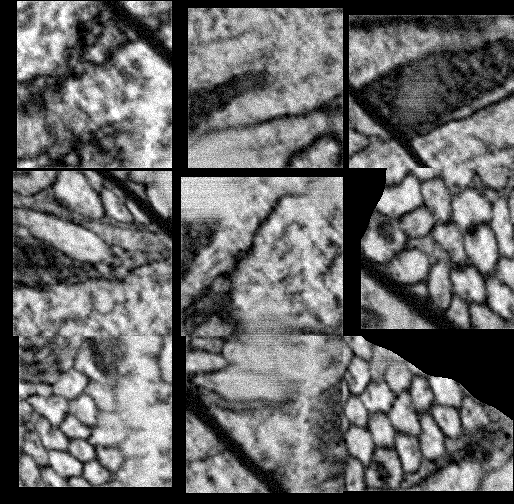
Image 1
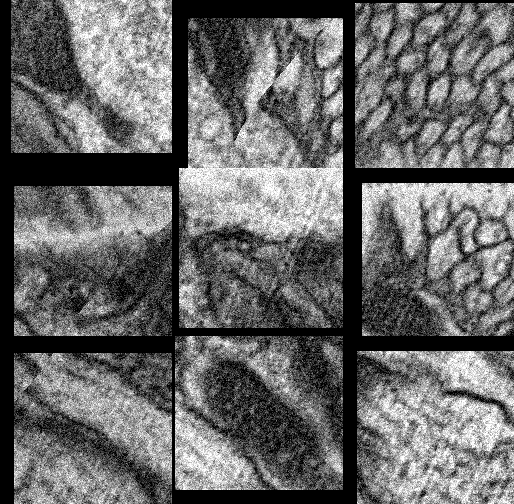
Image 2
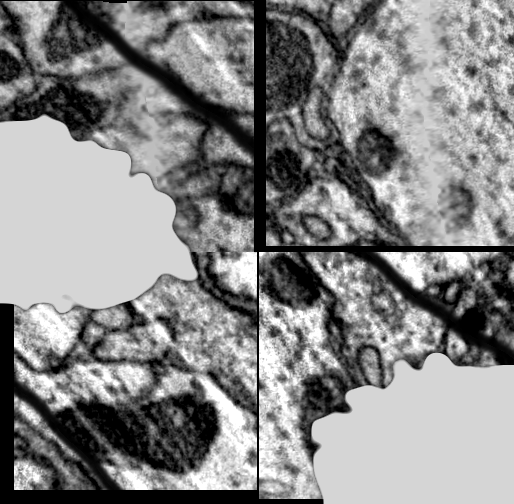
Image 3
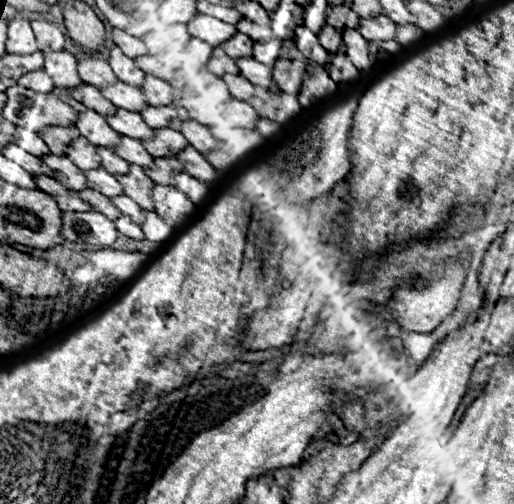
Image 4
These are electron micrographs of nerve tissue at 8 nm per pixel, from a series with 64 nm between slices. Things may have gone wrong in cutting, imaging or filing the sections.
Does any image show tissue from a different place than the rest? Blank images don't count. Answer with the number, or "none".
3

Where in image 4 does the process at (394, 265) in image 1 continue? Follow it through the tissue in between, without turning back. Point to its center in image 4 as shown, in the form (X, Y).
(59, 139)

